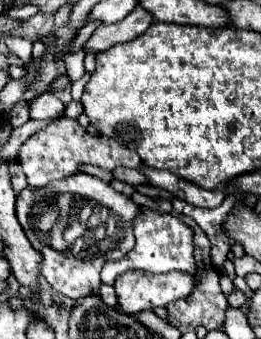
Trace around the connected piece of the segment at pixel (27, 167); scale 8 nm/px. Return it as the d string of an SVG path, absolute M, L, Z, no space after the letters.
M70 117L54 119L46 129L40 129L36 135L32 135L27 140L27 145L18 151L16 159L22 165L30 187L44 187L50 181L80 173L80 165L96 165L108 171L116 167L138 169L138 165L142 165L140 157L134 151L126 149L114 139L92 137L76 119L70 119Z

